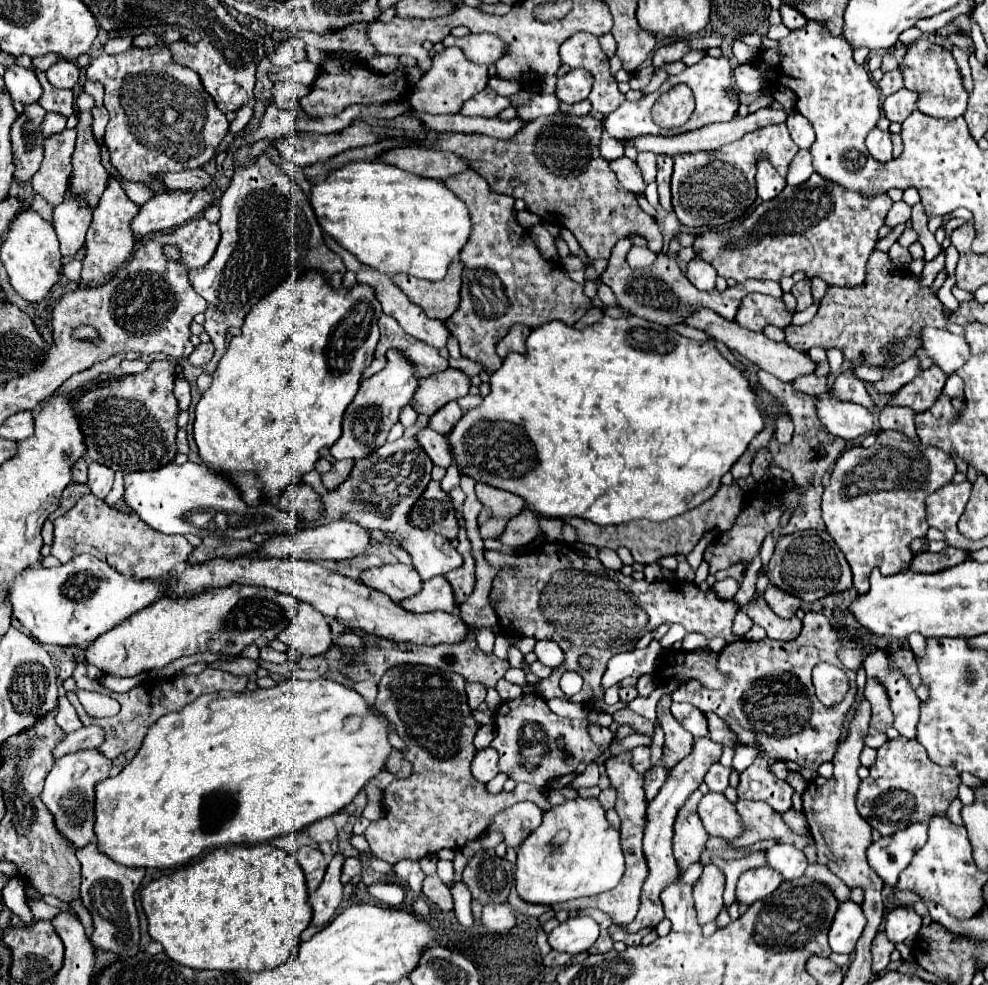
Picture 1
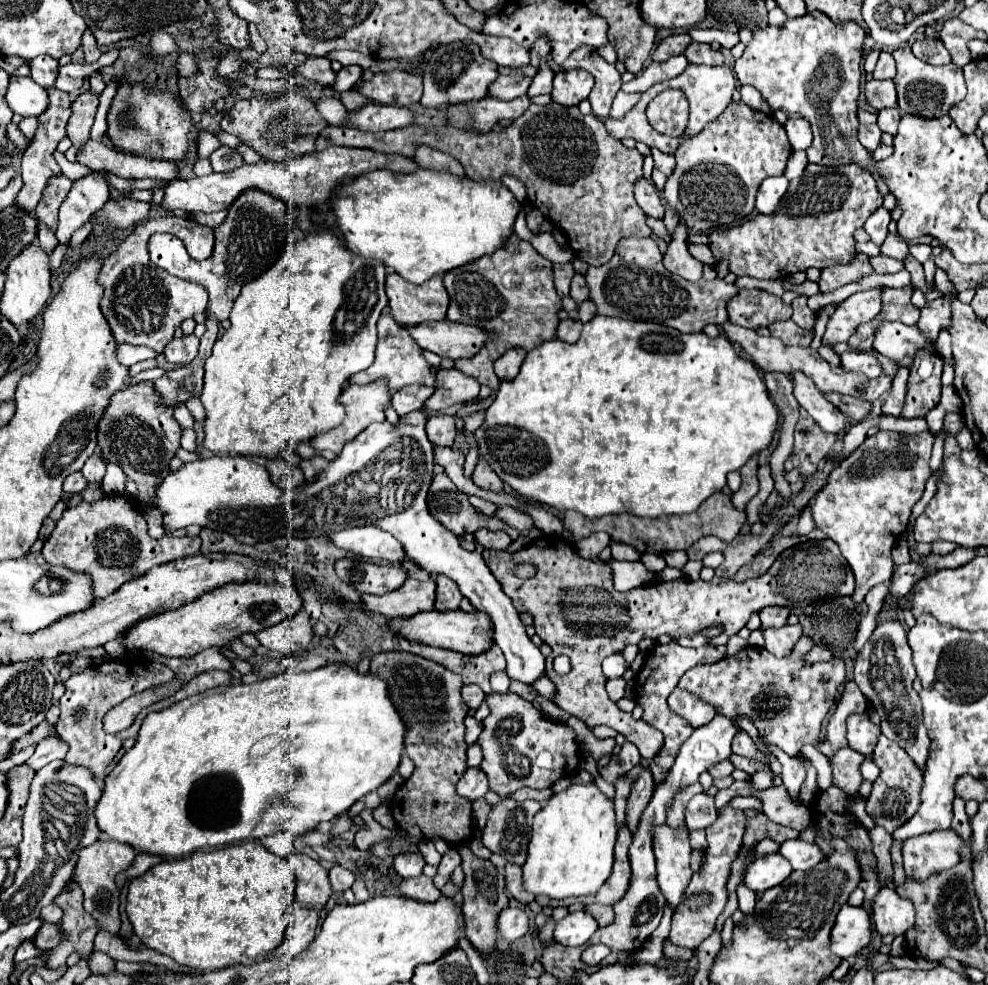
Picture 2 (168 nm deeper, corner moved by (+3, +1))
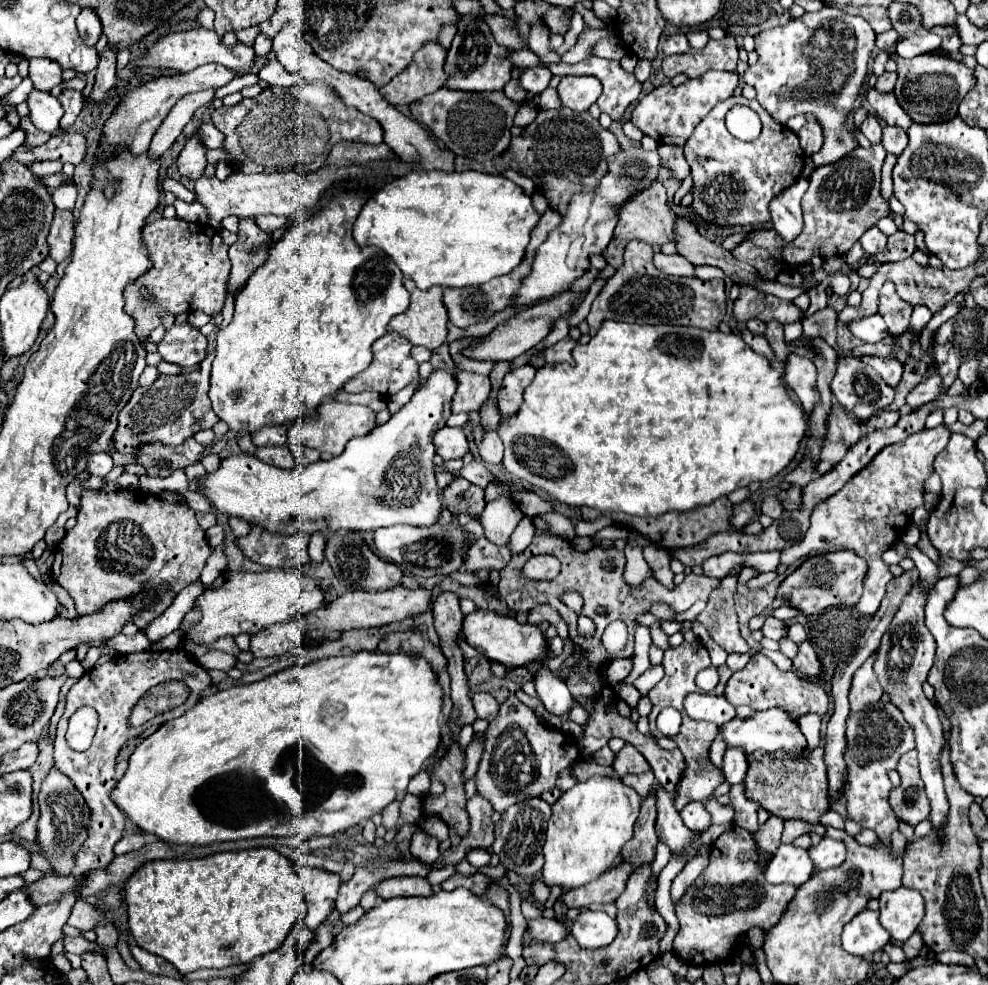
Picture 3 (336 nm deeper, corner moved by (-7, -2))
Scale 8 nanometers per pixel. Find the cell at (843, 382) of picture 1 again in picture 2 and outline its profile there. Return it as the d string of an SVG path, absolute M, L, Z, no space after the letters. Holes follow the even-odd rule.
M848 351L848 353L842 353L840 359L842 359L842 363L840 363L842 369L858 371L858 373L864 373L866 377L878 377L882 373L882 367L872 353Z

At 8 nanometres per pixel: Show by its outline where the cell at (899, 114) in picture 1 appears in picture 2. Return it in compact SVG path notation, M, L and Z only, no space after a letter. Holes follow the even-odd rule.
M894 107L894 109L882 109L882 111L878 111L878 127L880 127L884 133L896 135L900 117L902 117L902 115L900 115L898 107Z

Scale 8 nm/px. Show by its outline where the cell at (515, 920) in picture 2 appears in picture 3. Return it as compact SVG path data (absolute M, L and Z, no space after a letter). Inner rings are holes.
M540 916L536 920L530 920L528 928L530 928L530 934L536 940L540 940L540 942L552 942L552 944L556 944L556 942L564 940L564 936L568 936L568 930L566 930L564 922L556 920L556 918L548 920L548 918Z

